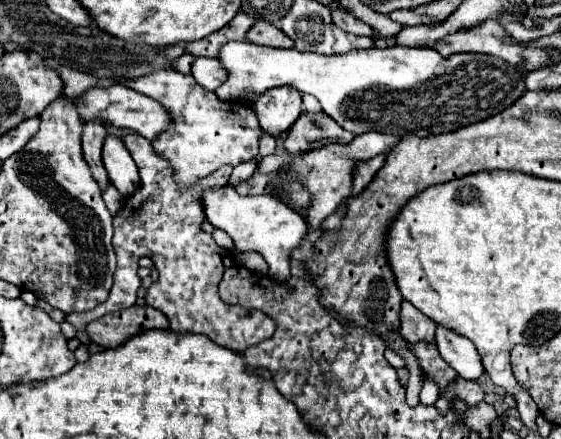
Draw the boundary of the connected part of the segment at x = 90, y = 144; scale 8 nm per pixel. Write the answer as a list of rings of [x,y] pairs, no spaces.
[[[89,121],[83,125],[83,157],[91,167],[93,179],[97,181],[101,191],[105,191],[109,185],[109,177],[101,161],[101,149],[103,149],[105,137],[107,137],[107,131],[101,121]]]

